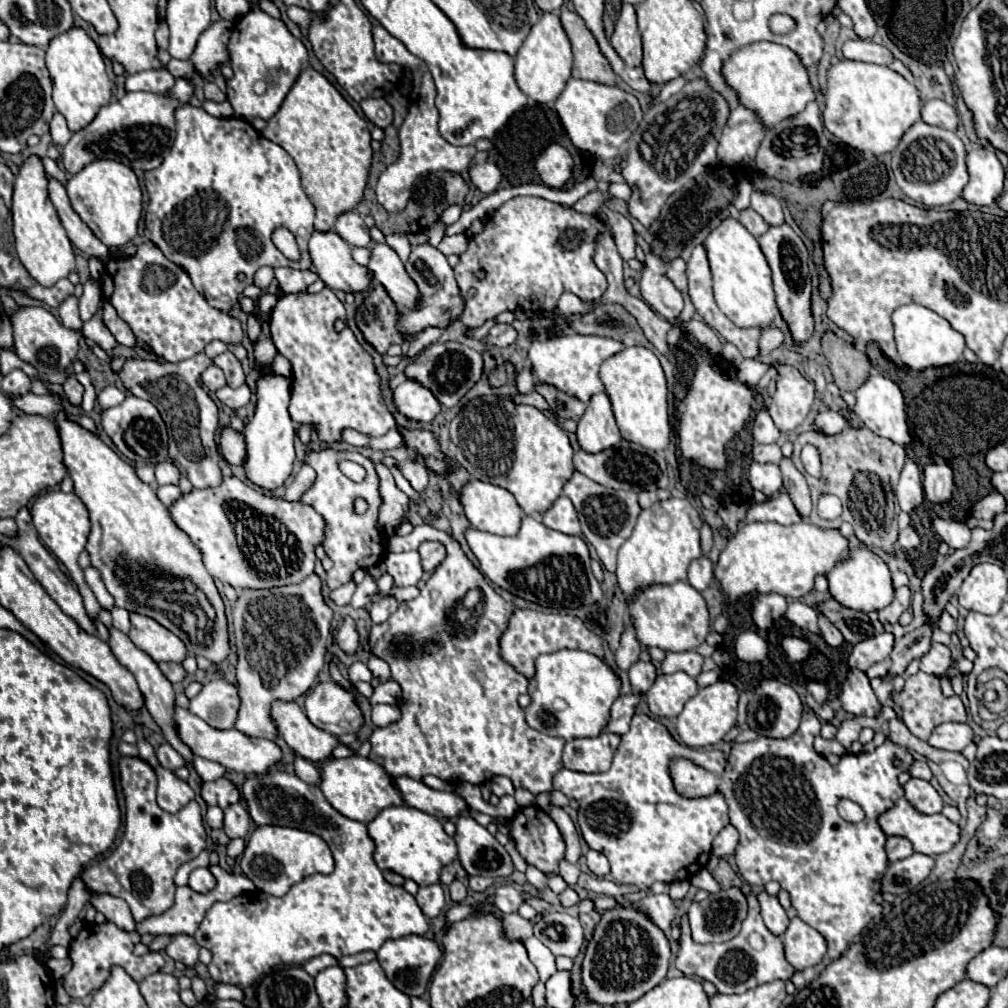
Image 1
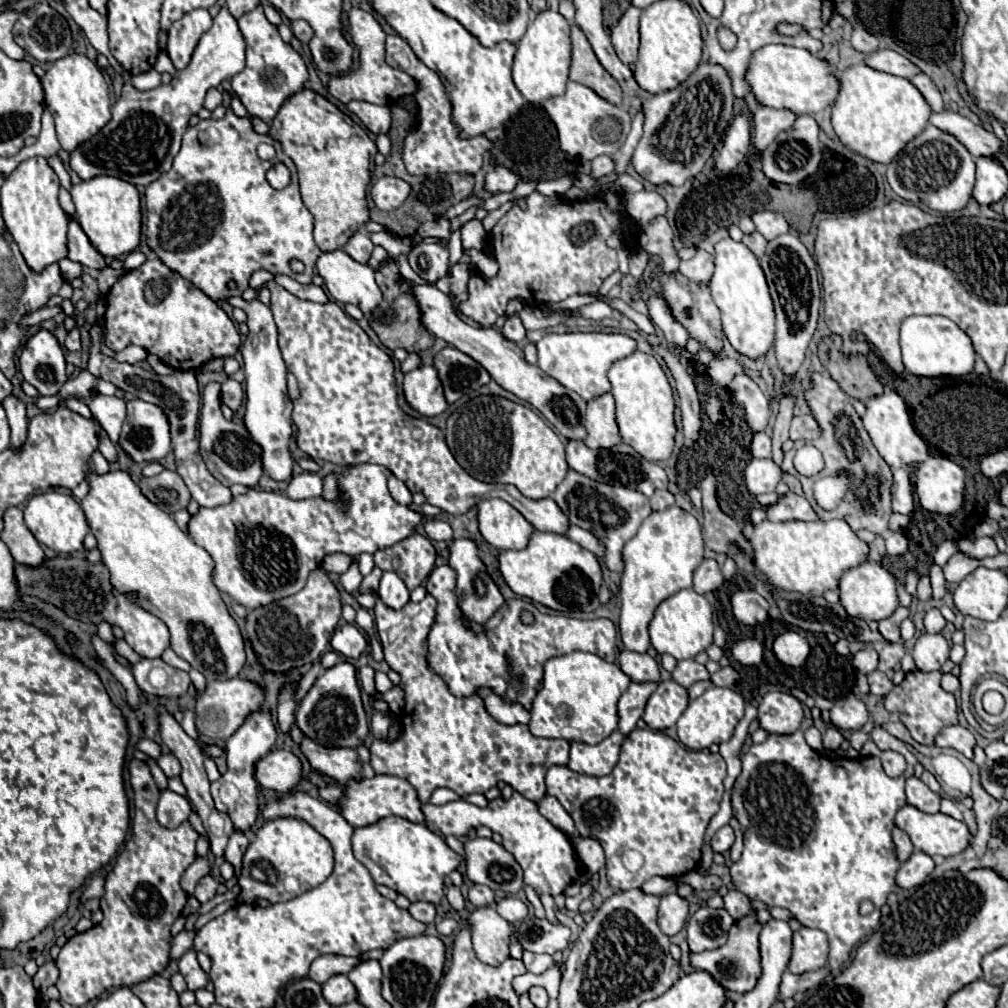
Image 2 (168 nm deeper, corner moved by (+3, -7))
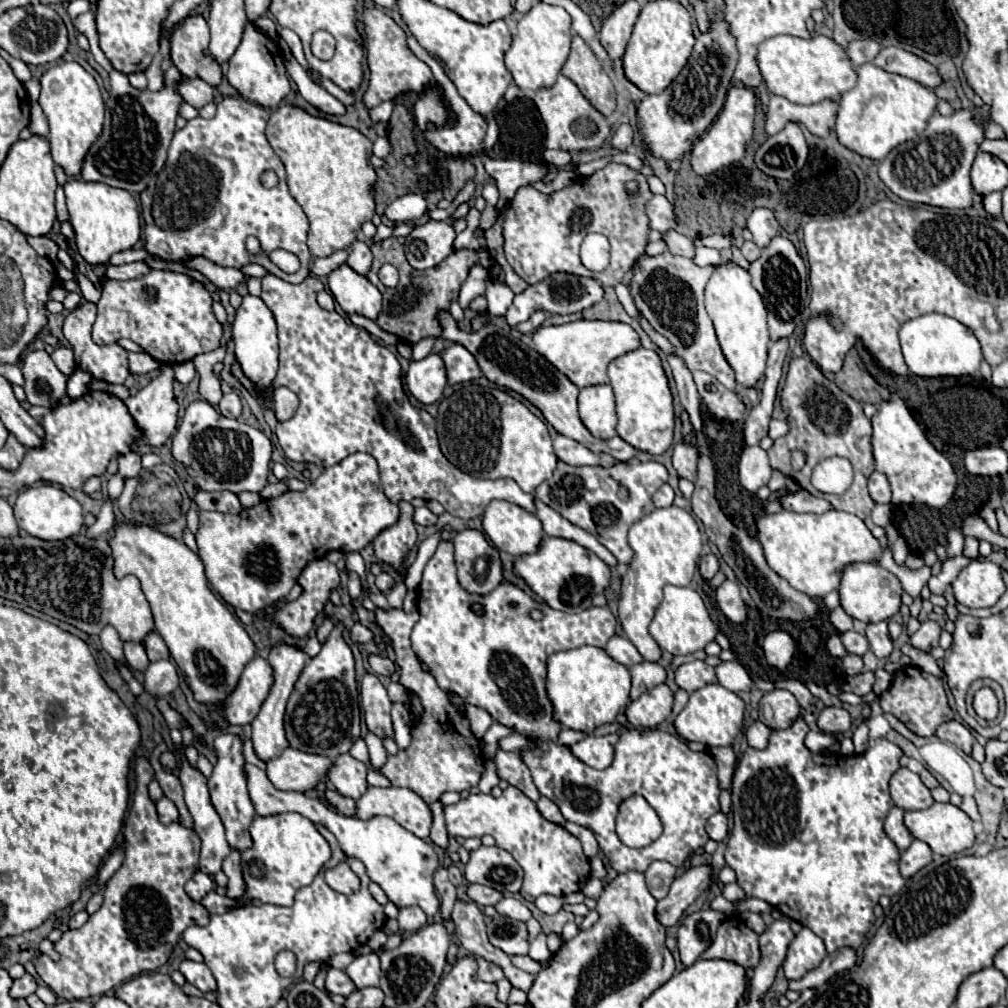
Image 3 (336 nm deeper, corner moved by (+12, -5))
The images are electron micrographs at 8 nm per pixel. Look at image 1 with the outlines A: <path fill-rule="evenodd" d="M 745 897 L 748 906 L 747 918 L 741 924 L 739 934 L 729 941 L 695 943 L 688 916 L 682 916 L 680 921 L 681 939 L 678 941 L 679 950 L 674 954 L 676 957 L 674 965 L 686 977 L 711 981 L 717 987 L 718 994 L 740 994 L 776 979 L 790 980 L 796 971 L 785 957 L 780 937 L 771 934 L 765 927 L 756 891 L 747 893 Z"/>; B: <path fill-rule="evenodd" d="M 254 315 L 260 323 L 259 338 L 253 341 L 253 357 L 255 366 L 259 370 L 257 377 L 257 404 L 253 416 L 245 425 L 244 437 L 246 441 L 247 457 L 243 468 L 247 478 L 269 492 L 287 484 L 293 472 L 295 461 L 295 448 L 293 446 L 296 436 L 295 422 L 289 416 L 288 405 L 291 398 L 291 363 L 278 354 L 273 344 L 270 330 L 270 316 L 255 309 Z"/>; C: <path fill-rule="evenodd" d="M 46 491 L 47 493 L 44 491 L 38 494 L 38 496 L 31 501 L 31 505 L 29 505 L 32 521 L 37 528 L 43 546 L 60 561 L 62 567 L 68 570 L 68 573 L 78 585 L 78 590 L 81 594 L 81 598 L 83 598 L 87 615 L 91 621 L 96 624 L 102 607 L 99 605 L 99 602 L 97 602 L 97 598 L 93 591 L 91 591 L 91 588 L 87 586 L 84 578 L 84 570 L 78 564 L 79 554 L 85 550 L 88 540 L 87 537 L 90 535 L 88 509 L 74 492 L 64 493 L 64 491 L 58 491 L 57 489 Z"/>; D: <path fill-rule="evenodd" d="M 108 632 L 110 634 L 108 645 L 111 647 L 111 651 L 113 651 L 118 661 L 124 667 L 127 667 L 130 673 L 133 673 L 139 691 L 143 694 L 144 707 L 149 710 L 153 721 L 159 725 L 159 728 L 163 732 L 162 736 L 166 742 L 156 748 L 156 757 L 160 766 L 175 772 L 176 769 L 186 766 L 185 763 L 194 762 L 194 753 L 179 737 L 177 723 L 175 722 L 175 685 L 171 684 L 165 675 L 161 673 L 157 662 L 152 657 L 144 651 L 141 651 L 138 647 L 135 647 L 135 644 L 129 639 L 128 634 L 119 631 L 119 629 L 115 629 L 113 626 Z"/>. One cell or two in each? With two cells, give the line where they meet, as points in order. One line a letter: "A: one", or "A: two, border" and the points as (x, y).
A: one
B: two, border (278, 354), (273, 359), (271, 367), (277, 373), (289, 376)
C: one
D: two, border (166, 742), (177, 752), (186, 762)

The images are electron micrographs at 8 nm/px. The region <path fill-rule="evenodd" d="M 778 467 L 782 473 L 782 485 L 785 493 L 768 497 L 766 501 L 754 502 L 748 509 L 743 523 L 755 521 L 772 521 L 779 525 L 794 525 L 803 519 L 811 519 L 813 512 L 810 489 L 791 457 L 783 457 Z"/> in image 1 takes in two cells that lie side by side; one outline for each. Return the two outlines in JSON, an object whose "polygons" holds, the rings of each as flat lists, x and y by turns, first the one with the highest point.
{"polygons":[[[784,456,778,467,782,473,782,485,793,500,795,508,803,519,811,519,812,516,809,516,809,513,814,513,814,510,812,508,812,496,805,476,793,464,791,457]],[[778,492,778,494,768,497,766,501,751,504,743,523,772,521,787,526,800,523,802,520,802,515,795,508,790,495,786,492]]]}

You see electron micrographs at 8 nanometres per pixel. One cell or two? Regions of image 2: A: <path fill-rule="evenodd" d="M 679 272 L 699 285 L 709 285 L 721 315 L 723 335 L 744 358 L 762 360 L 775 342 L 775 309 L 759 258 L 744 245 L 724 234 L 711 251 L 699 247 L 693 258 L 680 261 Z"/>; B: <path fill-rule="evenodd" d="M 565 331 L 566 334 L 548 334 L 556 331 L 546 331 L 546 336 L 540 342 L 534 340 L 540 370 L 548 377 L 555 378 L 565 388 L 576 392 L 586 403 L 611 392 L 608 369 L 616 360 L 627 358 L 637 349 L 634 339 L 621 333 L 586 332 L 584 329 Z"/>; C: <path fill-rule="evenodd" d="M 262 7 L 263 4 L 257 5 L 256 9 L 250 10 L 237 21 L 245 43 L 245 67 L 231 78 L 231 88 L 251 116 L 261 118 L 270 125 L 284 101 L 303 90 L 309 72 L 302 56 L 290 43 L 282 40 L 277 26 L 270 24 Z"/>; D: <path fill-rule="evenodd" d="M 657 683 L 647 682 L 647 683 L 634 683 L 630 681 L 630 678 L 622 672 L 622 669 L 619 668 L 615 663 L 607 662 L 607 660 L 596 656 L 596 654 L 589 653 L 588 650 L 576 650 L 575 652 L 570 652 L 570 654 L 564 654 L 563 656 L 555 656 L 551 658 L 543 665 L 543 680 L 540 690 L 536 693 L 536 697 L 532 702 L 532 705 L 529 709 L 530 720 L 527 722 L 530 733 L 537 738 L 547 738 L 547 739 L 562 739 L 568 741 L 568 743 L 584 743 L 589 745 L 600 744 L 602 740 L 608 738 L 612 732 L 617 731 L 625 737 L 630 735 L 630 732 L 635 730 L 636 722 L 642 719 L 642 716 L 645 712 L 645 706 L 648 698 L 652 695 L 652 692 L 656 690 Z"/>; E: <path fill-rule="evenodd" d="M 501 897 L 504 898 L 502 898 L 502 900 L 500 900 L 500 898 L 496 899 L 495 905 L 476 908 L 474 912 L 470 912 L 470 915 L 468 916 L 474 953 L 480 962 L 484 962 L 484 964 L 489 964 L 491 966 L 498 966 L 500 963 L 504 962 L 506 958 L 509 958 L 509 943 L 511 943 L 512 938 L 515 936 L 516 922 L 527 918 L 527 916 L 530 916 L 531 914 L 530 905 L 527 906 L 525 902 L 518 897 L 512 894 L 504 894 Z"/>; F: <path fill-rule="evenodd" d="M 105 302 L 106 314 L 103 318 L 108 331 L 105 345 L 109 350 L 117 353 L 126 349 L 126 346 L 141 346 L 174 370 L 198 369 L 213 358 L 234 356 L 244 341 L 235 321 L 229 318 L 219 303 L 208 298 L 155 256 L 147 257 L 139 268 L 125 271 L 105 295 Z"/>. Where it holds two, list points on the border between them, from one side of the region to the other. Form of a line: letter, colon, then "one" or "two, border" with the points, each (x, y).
A: two, border (711, 251), (714, 269), (709, 284)
B: one
C: one
D: two, border (631, 683), (617, 699), (617, 730)
E: two, border (495, 905), (495, 911), (514, 926)
F: one

